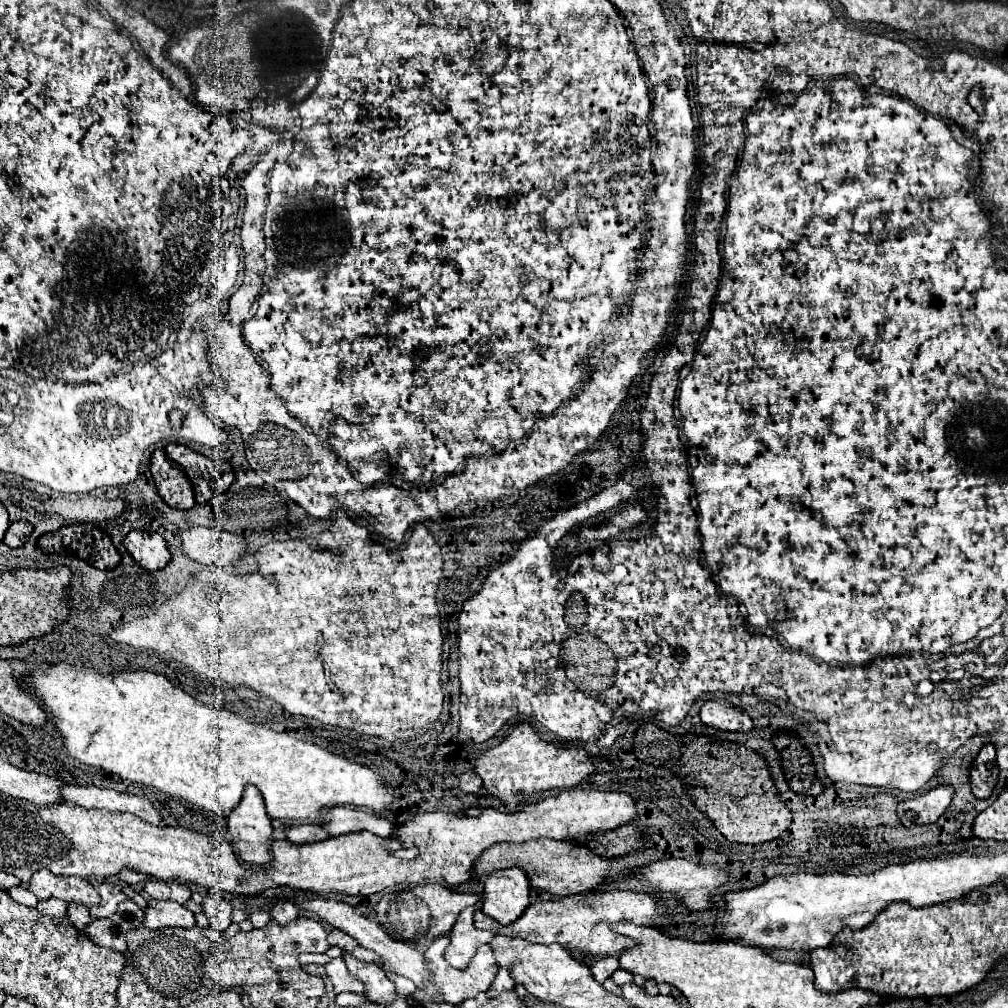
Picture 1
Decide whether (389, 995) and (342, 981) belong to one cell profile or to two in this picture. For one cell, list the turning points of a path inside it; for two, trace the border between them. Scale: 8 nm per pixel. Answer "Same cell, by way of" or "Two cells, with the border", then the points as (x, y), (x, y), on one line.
Two cells, with the border (342, 957), (345, 960), (346, 966), (349, 968), (350, 974), (354, 975), (355, 977), (357, 977), (357, 979), (360, 979), (365, 984), (366, 996)

